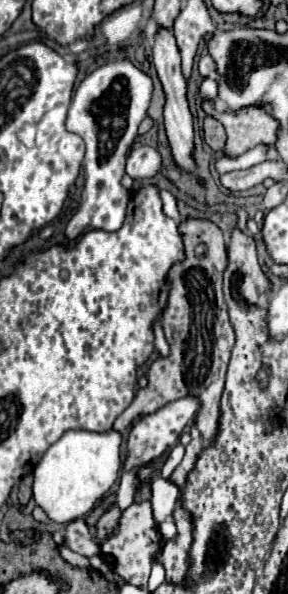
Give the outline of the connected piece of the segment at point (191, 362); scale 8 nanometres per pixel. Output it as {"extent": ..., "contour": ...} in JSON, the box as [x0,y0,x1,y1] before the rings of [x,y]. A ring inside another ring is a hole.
{"extent":[113,219,235,487],"contour":[[[187,219],[179,223],[179,231],[185,245],[187,259],[177,263],[169,271],[171,291],[169,301],[163,311],[163,331],[169,341],[171,353],[167,359],[159,357],[151,363],[147,379],[149,385],[137,393],[133,403],[117,417],[113,429],[127,429],[135,417],[153,413],[167,403],[173,403],[183,397],[197,397],[199,409],[193,417],[191,425],[191,443],[185,449],[183,461],[171,475],[171,481],[179,487],[185,485],[185,475],[193,469],[193,463],[203,447],[213,441],[217,431],[217,415],[219,415],[219,399],[225,385],[225,371],[229,363],[229,353],[235,343],[235,333],[229,323],[225,299],[223,299],[223,273],[227,269],[227,245],[223,241],[223,233],[211,221]]]}

